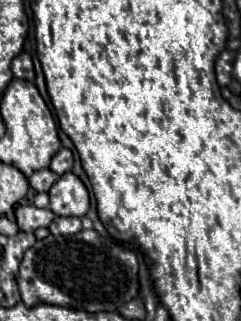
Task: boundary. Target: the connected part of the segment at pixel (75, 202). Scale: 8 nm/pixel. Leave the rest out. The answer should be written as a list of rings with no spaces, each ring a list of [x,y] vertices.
[[[65,172],[49,190],[49,208],[57,216],[85,216],[89,210],[85,184],[73,172]]]

